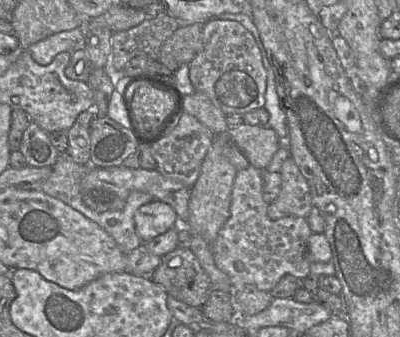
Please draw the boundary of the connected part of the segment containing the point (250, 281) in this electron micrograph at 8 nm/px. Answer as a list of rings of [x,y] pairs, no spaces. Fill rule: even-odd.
[[[249,165],[237,171],[232,189],[230,216],[218,232],[216,239],[209,244],[216,266],[228,276],[236,289],[254,285],[259,290],[270,292],[285,275],[303,280],[310,274],[307,245],[313,232],[307,219],[287,216],[272,220],[267,214],[268,206],[269,204],[263,199],[263,169]]]

